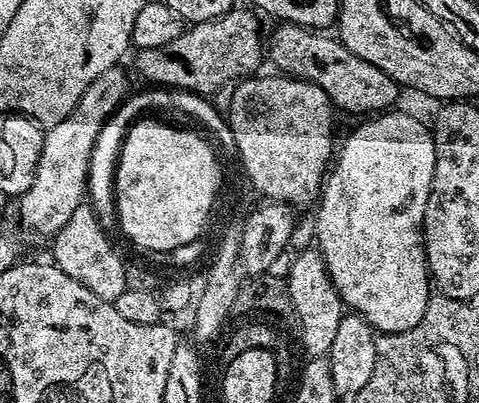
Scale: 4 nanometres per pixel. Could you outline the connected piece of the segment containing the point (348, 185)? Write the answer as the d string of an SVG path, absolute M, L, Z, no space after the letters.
M388 111L375 119L365 120L368 122L365 125L358 126L353 131L352 138L341 149L339 146L338 156L331 166L330 176L324 182L324 188L318 198L318 208L315 210L317 213L316 242L314 242L314 245L322 255L324 266L328 269L328 274L334 283L337 295L339 295L341 302L353 314L363 317L372 326L373 330L379 331L381 334L401 333L407 329L414 328L427 314L428 302L430 300L430 294L428 294L430 274L428 272L428 260L424 257L424 235L422 230L424 227L424 212L426 211L426 203L430 195L434 167L436 166L436 152L434 151L432 135L427 124L423 125L422 122L415 121L414 118L409 117L406 113L394 112Z

